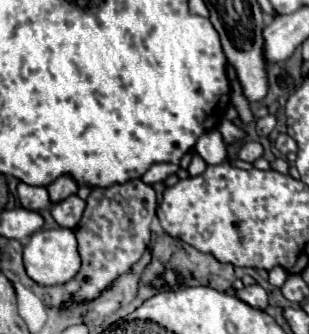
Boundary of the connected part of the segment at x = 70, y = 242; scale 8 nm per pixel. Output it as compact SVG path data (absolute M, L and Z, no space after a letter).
M56 228L56 230L38 230L30 236L28 244L24 244L24 268L26 274L42 284L42 286L54 286L54 284L66 284L74 278L74 274L80 268L80 256L76 248L76 236L68 228Z

